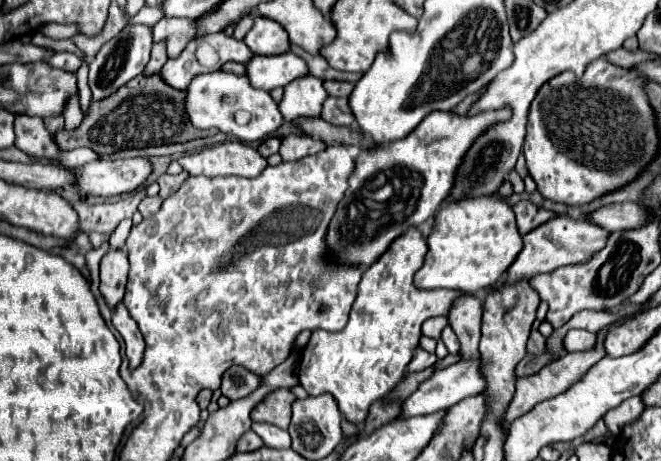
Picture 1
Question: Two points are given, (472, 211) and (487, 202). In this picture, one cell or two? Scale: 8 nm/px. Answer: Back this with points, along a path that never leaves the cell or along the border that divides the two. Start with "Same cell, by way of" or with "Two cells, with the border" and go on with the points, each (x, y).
Same cell, by way of (479, 209)

